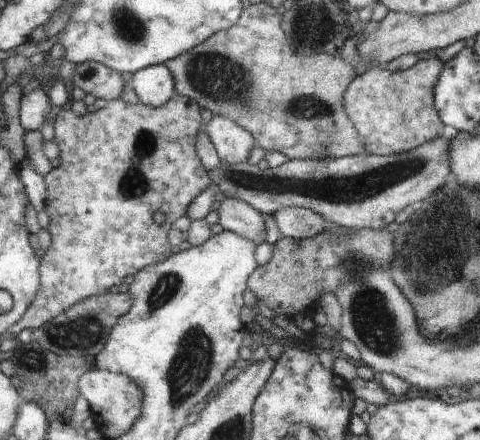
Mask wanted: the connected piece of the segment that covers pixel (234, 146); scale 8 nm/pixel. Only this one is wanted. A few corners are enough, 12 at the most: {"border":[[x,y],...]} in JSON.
{"border":[[214,116],[209,135],[222,163],[247,162],[253,136],[227,117]]}

